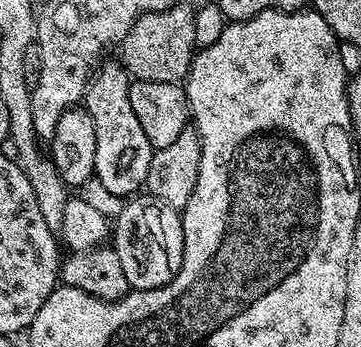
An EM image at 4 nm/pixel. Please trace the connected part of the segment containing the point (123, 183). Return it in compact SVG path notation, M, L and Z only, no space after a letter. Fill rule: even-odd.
M103 61L100 69L87 84L84 99L84 109L88 116L92 116L92 124L96 127L94 178L104 184L108 192L120 196L123 200L137 195L145 187L148 164L152 164L155 151L148 136L144 136L144 128L140 128L140 120L136 120L136 112L132 112L131 81L121 61Z

